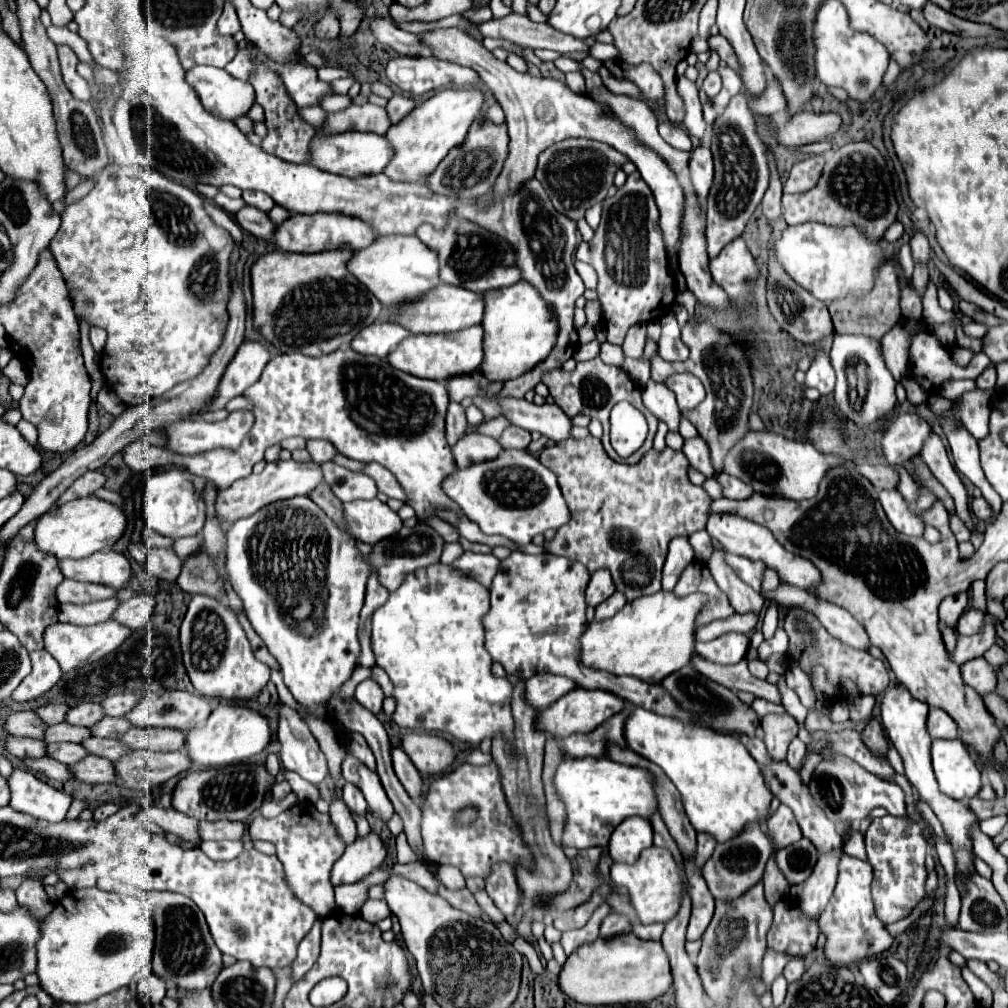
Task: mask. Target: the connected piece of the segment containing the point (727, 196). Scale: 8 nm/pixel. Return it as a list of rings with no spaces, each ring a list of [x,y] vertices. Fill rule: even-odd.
[[[743,94],[733,96],[725,112],[715,120],[711,130],[711,152],[715,160],[715,180],[707,200],[705,240],[709,258],[715,258],[723,246],[743,234],[745,224],[769,188],[767,150],[755,130],[755,116],[749,112]]]

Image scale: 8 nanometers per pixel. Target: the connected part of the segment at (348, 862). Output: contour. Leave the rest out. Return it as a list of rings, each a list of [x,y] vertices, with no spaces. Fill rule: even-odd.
[[[373,832],[367,838],[357,838],[335,862],[331,870],[331,884],[339,886],[359,882],[365,874],[369,874],[385,860],[385,854],[387,852],[383,842]]]

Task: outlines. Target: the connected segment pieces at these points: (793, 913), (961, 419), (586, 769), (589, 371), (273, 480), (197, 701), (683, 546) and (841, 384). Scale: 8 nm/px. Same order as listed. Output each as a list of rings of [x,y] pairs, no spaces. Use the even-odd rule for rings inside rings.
[[[787,900],[773,906],[773,924],[767,934],[767,944],[785,954],[807,954],[817,942],[817,922],[809,922],[801,910]]]
[[[971,390],[953,400],[951,408],[943,414],[945,420],[959,428],[965,428],[977,442],[989,436],[989,414],[991,414],[993,390]]]
[[[607,756],[561,760],[553,776],[553,786],[565,804],[565,830],[561,836],[561,844],[577,850],[585,850],[591,846],[607,846],[611,832],[625,818],[651,818],[657,808],[657,798],[649,778],[651,774],[643,768],[613,762]]]
[[[593,358],[593,360],[587,360],[587,362],[577,362],[577,368],[567,374],[563,370],[551,370],[551,372],[545,372],[543,374],[543,384],[547,384],[555,404],[567,414],[567,416],[577,416],[577,414],[587,414],[589,418],[597,418],[601,424],[603,424],[603,446],[607,450],[607,454],[613,458],[613,460],[623,460],[627,464],[637,464],[653,446],[653,436],[657,432],[657,424],[659,420],[643,406],[643,400],[641,400],[641,386],[637,386],[619,366],[609,366],[605,364],[601,358]],[[621,400],[627,400],[631,402],[635,408],[639,408],[645,418],[649,420],[649,436],[645,440],[645,444],[635,452],[631,454],[629,458],[621,458],[609,444],[609,412],[613,408],[613,404],[621,402]]]
[[[291,458],[291,460],[269,462],[261,474],[251,474],[247,478],[241,478],[233,486],[229,486],[227,490],[219,492],[217,504],[215,504],[217,520],[223,522],[225,526],[229,526],[235,520],[251,516],[253,512],[257,512],[259,508],[263,508],[263,506],[267,506],[271,502],[293,498],[293,496],[307,496],[321,482],[323,482],[323,472],[319,470],[319,464],[315,464],[313,460],[297,462],[297,460]]]
[[[171,690],[161,698],[153,700],[145,696],[129,714],[127,720],[135,726],[173,726],[173,728],[193,728],[205,722],[211,714],[211,698],[193,694],[187,690]]]
[[[685,536],[673,538],[669,542],[669,552],[667,552],[667,560],[663,566],[663,590],[673,590],[681,572],[685,570],[687,564],[691,564],[695,558],[695,552],[689,544],[689,540]]]
[[[835,334],[831,346],[831,366],[837,374],[835,402],[841,414],[857,426],[869,426],[889,414],[895,406],[895,378],[885,366],[881,342],[863,334]]]

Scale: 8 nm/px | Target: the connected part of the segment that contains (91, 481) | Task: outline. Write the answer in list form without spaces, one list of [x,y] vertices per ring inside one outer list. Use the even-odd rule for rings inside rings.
[[[93,470],[93,472],[85,472],[83,476],[79,476],[67,490],[65,494],[57,500],[55,506],[63,504],[63,502],[69,502],[69,500],[75,500],[75,498],[83,498],[83,496],[91,496],[97,488],[101,488],[105,484],[105,476],[99,472],[99,470]]]

